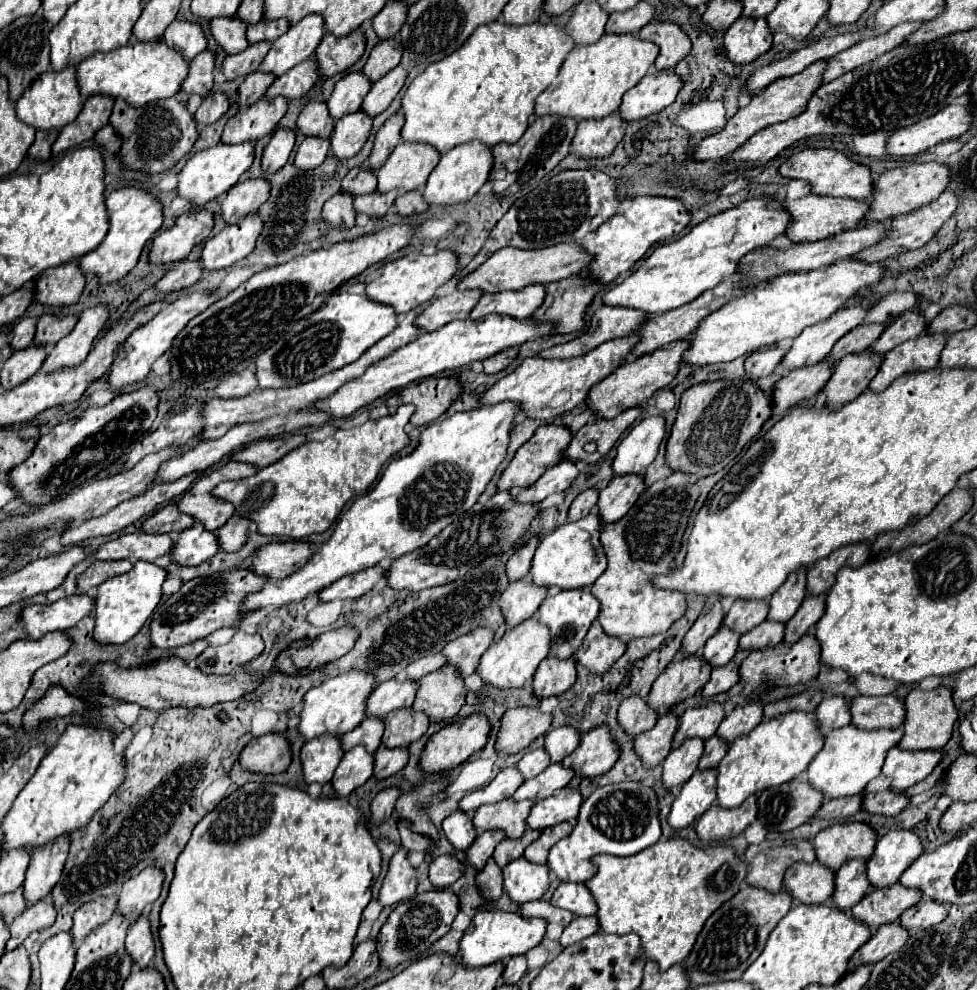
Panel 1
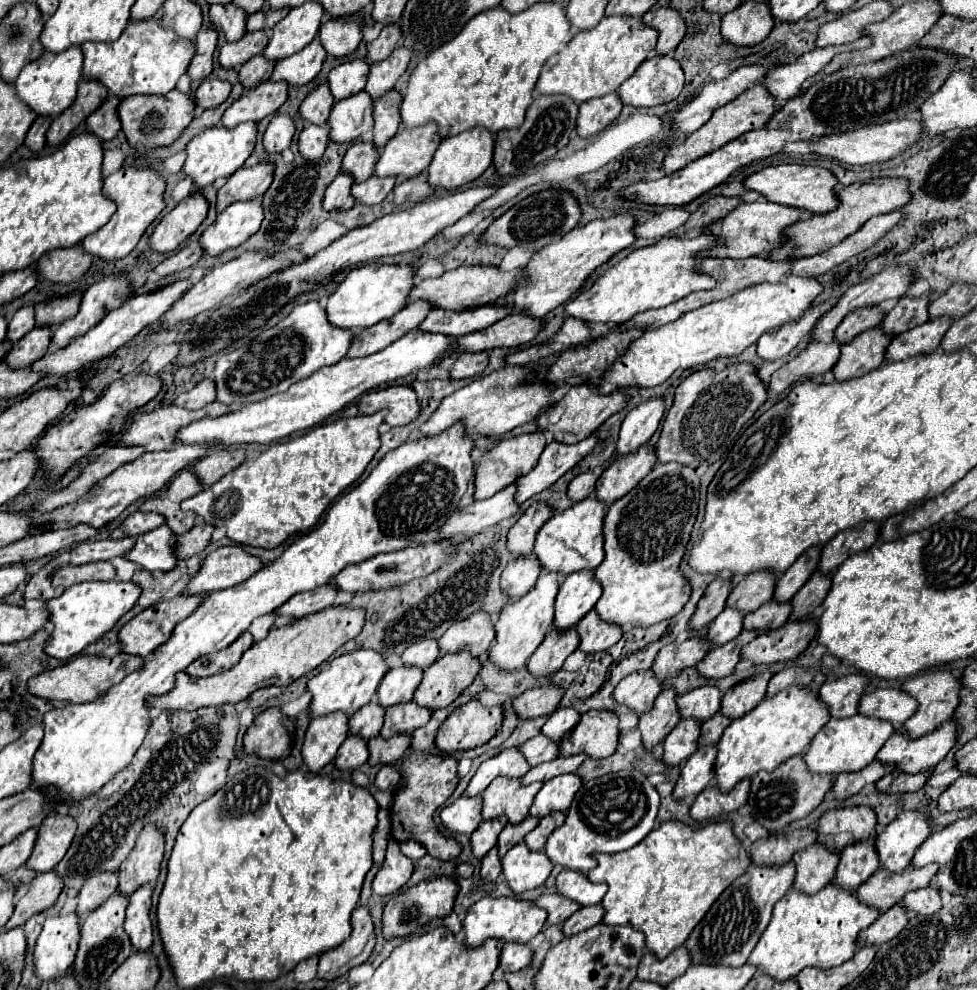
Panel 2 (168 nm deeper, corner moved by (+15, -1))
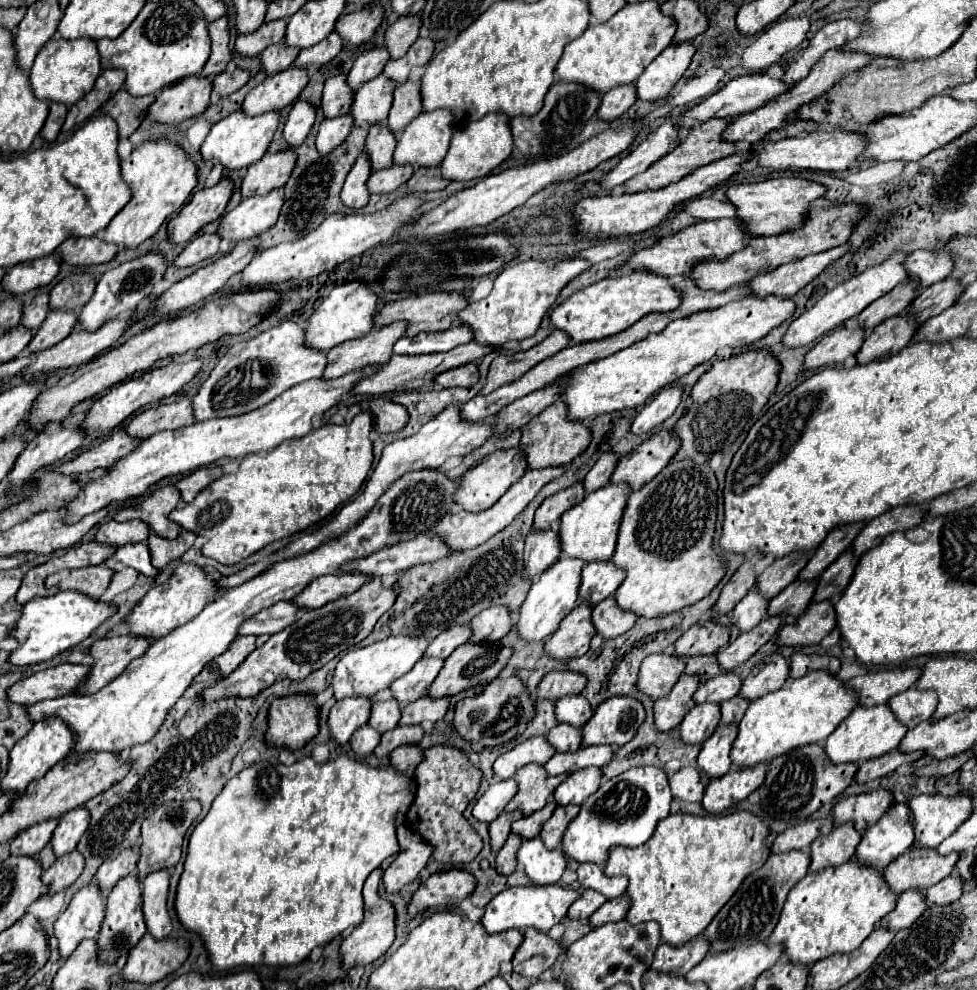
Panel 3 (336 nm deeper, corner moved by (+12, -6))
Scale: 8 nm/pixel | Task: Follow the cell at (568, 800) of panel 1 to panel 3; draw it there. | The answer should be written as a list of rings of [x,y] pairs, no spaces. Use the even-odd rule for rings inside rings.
[[[588,766],[584,770],[578,770],[570,774],[554,792],[554,798],[558,804],[582,804],[590,794],[594,794],[600,788],[602,780],[602,768]]]

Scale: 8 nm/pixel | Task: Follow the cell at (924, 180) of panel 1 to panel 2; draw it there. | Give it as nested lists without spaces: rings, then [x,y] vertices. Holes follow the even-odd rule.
[[[873,177],[867,183],[853,183],[853,185],[841,187],[837,191],[837,195],[839,195],[839,207],[835,211],[815,215],[811,219],[803,219],[797,225],[789,227],[789,243],[785,247],[773,251],[771,257],[773,259],[787,259],[791,255],[793,257],[815,255],[819,251],[835,247],[845,237],[859,231],[863,227],[863,223],[867,223],[871,217],[901,209],[905,203],[911,201],[911,197],[909,197],[911,195],[909,193],[909,179],[903,179],[903,177],[895,177],[895,179],[893,177]]]

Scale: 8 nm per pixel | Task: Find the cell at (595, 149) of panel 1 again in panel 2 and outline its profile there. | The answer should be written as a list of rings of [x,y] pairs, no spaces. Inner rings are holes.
[[[605,95],[601,99],[593,99],[589,103],[579,105],[577,115],[577,135],[583,139],[595,137],[599,131],[603,131],[607,125],[611,125],[619,113],[621,113],[621,101],[619,95]]]

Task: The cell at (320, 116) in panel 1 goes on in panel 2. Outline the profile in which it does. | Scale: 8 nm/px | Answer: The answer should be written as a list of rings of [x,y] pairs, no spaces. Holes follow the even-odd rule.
[[[321,85],[317,89],[313,89],[305,101],[301,103],[299,107],[299,117],[307,123],[313,123],[313,125],[319,125],[323,127],[327,123],[327,117],[329,117],[329,111],[333,107],[333,97],[331,97],[331,91],[327,85]]]

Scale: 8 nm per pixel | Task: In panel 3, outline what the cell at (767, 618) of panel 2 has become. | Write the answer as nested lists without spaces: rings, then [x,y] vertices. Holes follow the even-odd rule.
[[[794,580],[790,586],[786,586],[776,598],[770,600],[770,616],[778,616],[778,614],[792,614],[792,616],[800,616],[806,606],[812,600],[812,594],[816,590],[818,580]]]

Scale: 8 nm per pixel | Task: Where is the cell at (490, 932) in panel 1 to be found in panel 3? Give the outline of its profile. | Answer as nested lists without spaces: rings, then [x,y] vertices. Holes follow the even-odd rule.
[[[556,884],[506,888],[486,906],[482,924],[484,924],[486,932],[490,932],[490,934],[504,932],[510,928],[516,928],[520,932],[524,932],[526,928],[536,928],[540,932],[548,932],[554,924],[558,924],[566,916],[570,904],[580,896],[582,896],[582,890],[570,890],[570,888],[562,888]]]

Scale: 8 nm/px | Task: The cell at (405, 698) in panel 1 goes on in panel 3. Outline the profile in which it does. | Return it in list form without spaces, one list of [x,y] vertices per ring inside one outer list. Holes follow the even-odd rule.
[[[424,656],[424,660],[420,660],[420,664],[416,664],[416,668],[412,668],[412,672],[408,672],[408,674],[400,676],[400,680],[392,682],[390,690],[394,692],[394,698],[404,706],[404,704],[428,694],[430,684],[438,676],[442,664],[444,664],[444,660],[440,660],[440,658]]]

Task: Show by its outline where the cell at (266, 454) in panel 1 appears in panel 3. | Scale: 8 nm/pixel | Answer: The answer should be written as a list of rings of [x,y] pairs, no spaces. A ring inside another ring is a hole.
[[[200,468],[184,478],[180,478],[176,482],[176,488],[180,488],[180,494],[182,494],[182,502],[192,502],[194,496],[206,488],[210,482],[214,482],[216,478],[222,476],[222,470],[220,468]]]

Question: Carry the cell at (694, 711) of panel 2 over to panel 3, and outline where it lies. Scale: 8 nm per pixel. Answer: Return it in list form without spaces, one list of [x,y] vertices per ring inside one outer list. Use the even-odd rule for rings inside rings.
[[[724,672],[720,676],[714,676],[698,686],[694,692],[694,702],[716,702],[722,704],[730,696],[736,696],[740,692],[742,680],[734,672]]]

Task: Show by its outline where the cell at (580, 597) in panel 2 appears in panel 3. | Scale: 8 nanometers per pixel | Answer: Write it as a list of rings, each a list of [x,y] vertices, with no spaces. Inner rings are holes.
[[[594,560],[592,564],[588,562],[582,572],[582,586],[580,586],[580,598],[598,604],[600,600],[612,596],[618,586],[624,582],[626,572],[618,568],[612,560],[602,562]]]

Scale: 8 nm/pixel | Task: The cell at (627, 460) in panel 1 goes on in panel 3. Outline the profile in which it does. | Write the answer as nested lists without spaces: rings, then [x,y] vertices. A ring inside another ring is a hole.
[[[672,384],[662,388],[652,402],[648,402],[642,412],[636,416],[634,424],[632,424],[632,432],[634,434],[644,434],[650,432],[652,428],[656,428],[658,424],[662,424],[668,416],[674,414],[676,406],[680,404],[684,388],[680,384]]]

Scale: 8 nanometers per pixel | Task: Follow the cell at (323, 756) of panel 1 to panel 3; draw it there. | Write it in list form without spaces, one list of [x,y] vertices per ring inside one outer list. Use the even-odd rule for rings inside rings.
[[[350,696],[338,700],[332,706],[328,718],[332,740],[336,740],[340,746],[346,744],[354,734],[354,730],[370,720],[370,708],[372,708],[372,698],[366,696]]]

